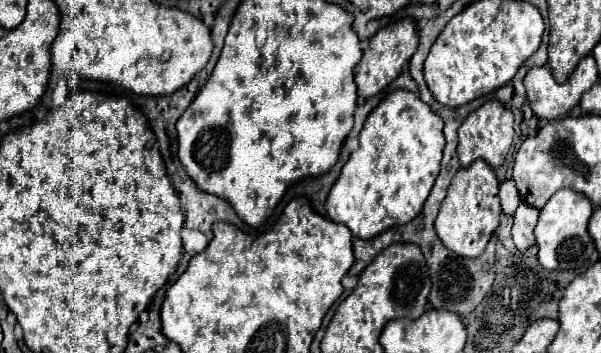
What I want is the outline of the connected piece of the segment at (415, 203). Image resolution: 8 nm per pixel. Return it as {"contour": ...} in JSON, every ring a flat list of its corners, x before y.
{"contour":[[395,90,387,94,379,106,367,116,363,130,359,134,359,148,349,156,347,164,341,168,339,178,335,180,325,208,333,222,345,224,353,236,369,240,383,230,399,224,411,222,423,208,435,178,439,174,439,162,443,156,445,138,443,138,443,120,423,102,417,94,409,90]]}

